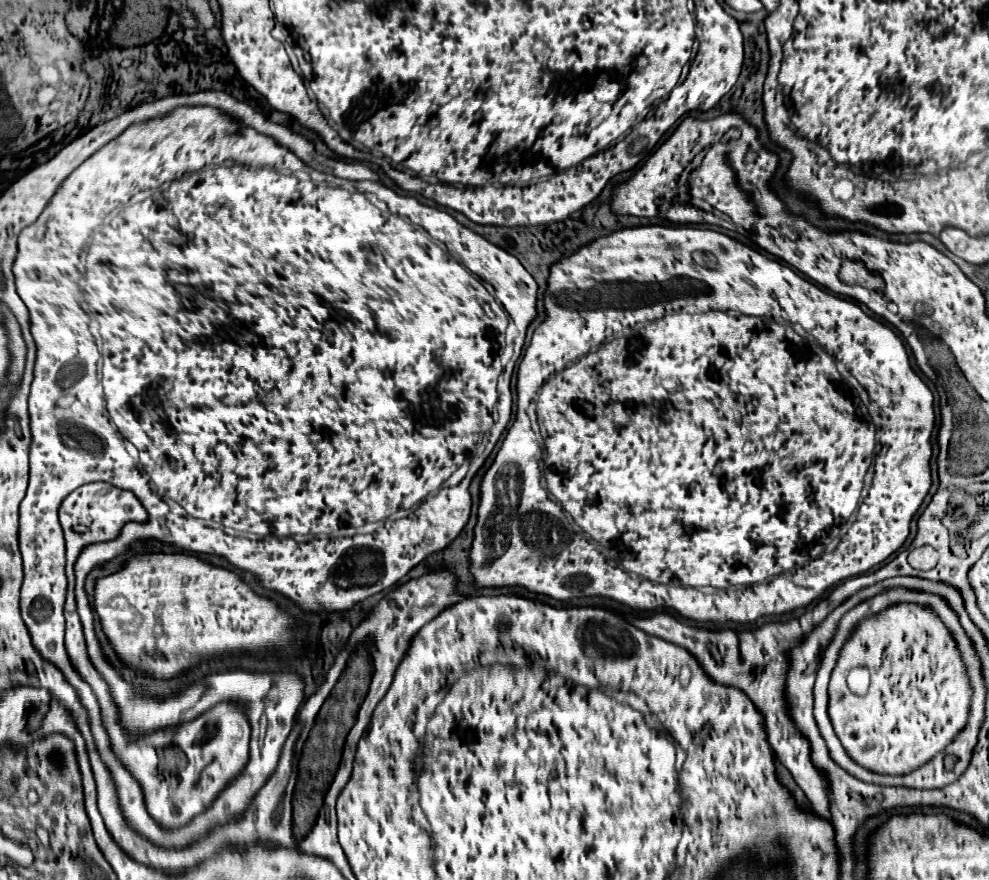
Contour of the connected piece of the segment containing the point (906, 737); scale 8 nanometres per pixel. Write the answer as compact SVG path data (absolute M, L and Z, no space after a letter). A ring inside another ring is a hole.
M896 603L896 607L886 607L880 615L868 615L840 649L828 685L828 715L836 737L848 751L850 759L882 775L908 775L908 771L916 771L916 767L928 763L938 751L948 747L956 735L960 735L970 717L972 693L968 667L958 643L936 611L928 611L928 607L920 603ZM858 665L870 669L870 687L864 695L852 693L846 685L850 669Z

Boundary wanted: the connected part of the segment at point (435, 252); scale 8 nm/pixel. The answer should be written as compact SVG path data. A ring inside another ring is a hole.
M180 105L180 107L172 109L172 113L166 113L166 115L162 115L162 117L146 119L146 121L140 121L140 123L132 123L130 127L126 127L124 133L120 133L116 139L112 139L112 143L104 145L100 151L96 151L96 155L90 155L88 161L84 161L80 167L76 167L76 171L72 171L72 175L68 175L68 179L64 179L64 183L60 183L60 187L56 189L56 193L52 195L48 207L42 211L42 215L36 219L36 223L32 223L28 229L24 229L24 231L20 233L20 239L18 239L18 255L16 255L16 263L14 263L16 289L18 289L18 295L22 297L22 301L26 303L26 307L28 307L28 311L30 311L30 329L32 329L32 337L34 337L34 341L36 341L36 349L38 349L38 351L36 351L36 365L34 365L34 381L32 381L32 391L30 391L30 401L28 401L28 403L30 403L30 407L28 407L28 411L30 411L30 431L32 431L32 447L30 447L30 485L28 485L28 491L26 491L24 501L20 503L20 535L18 535L18 537L20 537L20 551L22 551L22 559L24 559L24 583L22 583L22 593L20 593L20 611L22 611L22 619L24 619L26 627L28 627L28 631L30 631L30 637L32 637L34 647L36 647L36 649L38 649L48 661L52 661L52 663L54 663L54 665L66 675L66 679L68 679L68 681L74 685L74 689L78 691L82 705L88 707L88 719L90 719L90 725L92 725L92 735L94 735L94 739L96 739L96 745L98 745L98 751L100 751L100 755L102 755L102 761L106 763L106 767L108 767L110 773L112 773L114 785L116 785L116 789L118 789L120 809L122 809L124 817L128 819L128 823L130 823L132 827L136 827L138 833L142 833L144 837L152 839L154 843L160 843L160 845L166 845L166 847L186 845L196 839L206 836L214 828L216 823L226 821L228 815L242 813L242 811L252 803L252 799L254 799L254 795L258 793L258 789L266 783L266 779L270 777L270 773L276 769L276 763L278 763L278 757L280 757L280 749L282 749L282 745L284 745L284 741L286 741L286 737L288 737L288 733L290 733L290 729L292 729L292 725L294 725L294 715L298 713L300 703L302 703L302 699L304 699L304 679L302 679L300 673L294 673L294 671L266 671L266 673L260 673L260 671L248 671L248 669L242 669L242 667L230 667L230 669L222 669L222 671L214 671L214 673L204 675L202 679L198 679L198 681L194 681L192 685L184 687L180 693L170 695L168 699L154 699L154 697L148 695L148 693L138 693L138 689L136 689L130 681L126 681L126 679L122 677L122 673L120 673L120 671L118 671L118 669L106 659L106 655L102 653L102 643L98 641L96 631L94 631L94 613L92 613L92 607L90 607L90 603L88 603L86 589L84 589L86 575L88 575L94 567L102 567L102 565L106 565L108 561L112 561L114 557L126 553L126 551L132 547L132 543L138 543L138 541L145 541L148 539L156 539L156 541L162 541L162 543L170 543L170 545L178 547L180 551L188 551L188 553L204 553L204 555L220 555L220 557L224 557L230 565L234 565L234 567L238 567L238 569L242 569L242 571L252 573L252 575L256 577L256 581L258 581L260 587L264 587L264 589L268 589L268 591L274 591L274 593L280 593L284 599L292 601L300 611L308 611L308 613L322 613L322 611L324 611L324 613L332 613L332 611L348 611L348 609L352 609L356 603L360 603L360 601L364 601L364 599L368 599L368 597L372 597L372 595L376 595L376 593L386 591L386 589L392 587L396 581L400 581L400 579L402 579L412 567L416 567L420 561L424 561L430 553L440 551L440 549L444 549L448 543L452 543L452 541L458 537L458 533L462 531L462 527L466 525L466 521L468 521L468 517L470 517L470 507L472 507L470 483L472 483L474 475L478 473L478 469L480 469L480 467L484 465L484 461L488 459L488 455L492 453L492 449L495 448L494 445L496 446L501 438L502 432L506 429L510 421L510 407L512 407L510 383L512 374L516 362L521 355L524 336L526 335L528 325L530 325L530 323L536 319L536 315L538 315L538 311L536 311L536 291L538 291L538 285L536 285L536 281L532 279L532 275L522 267L522 263L520 263L514 255L510 255L508 251L496 247L494 243L486 241L484 237L480 237L480 235L474 233L472 229L460 225L460 223L458 223L450 213L446 213L444 209L430 207L430 205L422 205L418 199L414 199L414 197L410 197L410 195L398 195L394 189L390 189L390 187L386 187L386 185L382 185L382 183L374 183L374 181L348 181L348 183L354 183L354 187L352 187L352 185L340 185L340 183L344 183L344 179L338 179L338 177L328 175L328 173L314 171L312 167L306 165L306 163L302 163L302 159L298 159L290 149L286 149L284 145L280 145L280 143L278 143L276 139L272 139L270 135L264 135L264 139L254 139L256 133L252 135L252 131L256 131L256 129L250 127L250 125L246 125L244 121L240 121L240 119L236 119L236 117L232 117L232 115L224 113L224 111L220 111L220 109L216 109L216 107L210 107L210 105L194 105L194 107L190 107L190 105ZM309 173L312 175L312 179L314 179L316 175L320 175L320 183L312 181ZM360 191L364 191L364 193L374 193L380 201L384 201L384 203L388 205L390 211L382 211L382 209L378 209L378 207L372 205L372 201L370 201L364 193L360 193ZM426 233L428 233L430 237L434 237L436 241L442 241L442 243L446 245L448 251L442 249L442 247L440 247L434 239L430 239ZM81 254L82 259L84 260L84 267L76 267L78 257L80 259ZM90 317L96 319L96 321L104 317L104 319L100 321L100 323L104 323L104 335L102 335L102 358L101 354L98 353L98 349L96 349L94 337L90 335ZM504 336L506 339L506 345L504 351L500 351L500 349L502 349L502 343L504 343ZM101 359L104 359L104 361L102 361L102 376L99 377L96 368ZM446 365L452 367L452 377L450 377L450 371L446 369ZM66 397L70 397L70 399L74 397L74 401L72 401L70 405L58 407L56 401L58 401L58 399L66 399ZM92 481L106 481L106 483L110 483L110 485L116 485L118 489L128 489L128 491L132 491L132 493L142 501L142 505L146 507L146 511L148 511L149 515L146 523L127 523L122 528L118 539L114 539L114 541L110 541L110 543L96 543L96 545L86 547L86 549L82 551L78 563L76 563L76 579L78 579L76 603L78 603L78 615L80 615L82 625L84 625L84 637L86 637L86 641L88 641L88 653L90 653L90 659L92 659L92 663L96 665L96 669L98 669L98 671L104 675L104 679L108 681L110 691L112 691L112 697L114 697L114 703L118 705L118 709L120 709L122 715L124 715L124 725L126 725L134 735L136 735L136 733L142 733L142 731L156 731L156 729L164 729L164 727L174 727L176 723L182 723L182 721L186 721L186 719L196 719L200 713L204 713L206 709L210 709L214 703L220 703L220 701L238 701L238 703L244 703L246 709L248 709L250 725L252 725L252 739L250 739L250 759L248 759L248 767L244 767L244 771L242 771L240 775L236 775L236 779L234 779L232 783L228 783L228 787L224 787L224 791L220 791L220 795L218 795L218 799L216 799L212 811L204 811L204 813L196 815L196 819L192 819L192 823L186 823L184 827L178 827L178 829L164 829L164 827L160 827L160 823L156 823L156 819L152 819L152 817L148 815L148 809L144 809L144 793L142 793L142 787L140 787L140 783L130 775L130 771L120 763L120 759L114 755L114 751L112 751L112 747L110 747L108 733L104 731L104 725L102 725L102 715L100 715L98 699L96 699L92 687L90 687L90 685L84 681L84 677L76 671L76 667L72 667L72 661L68 659L68 653L66 653L66 647L64 647L64 615L62 615L62 611L64 611L64 597L66 597L66 575L64 575L65 539L62 527L60 527L60 521L58 521L58 509L60 509L60 503L70 495L70 489L78 489L80 485L86 485L86 483L92 483ZM306 531L308 531L308 535L320 535L320 537L314 539L314 541L310 541L310 543L298 543L298 541L294 541L294 537L288 537L288 535L298 535L298 533L304 535Z

